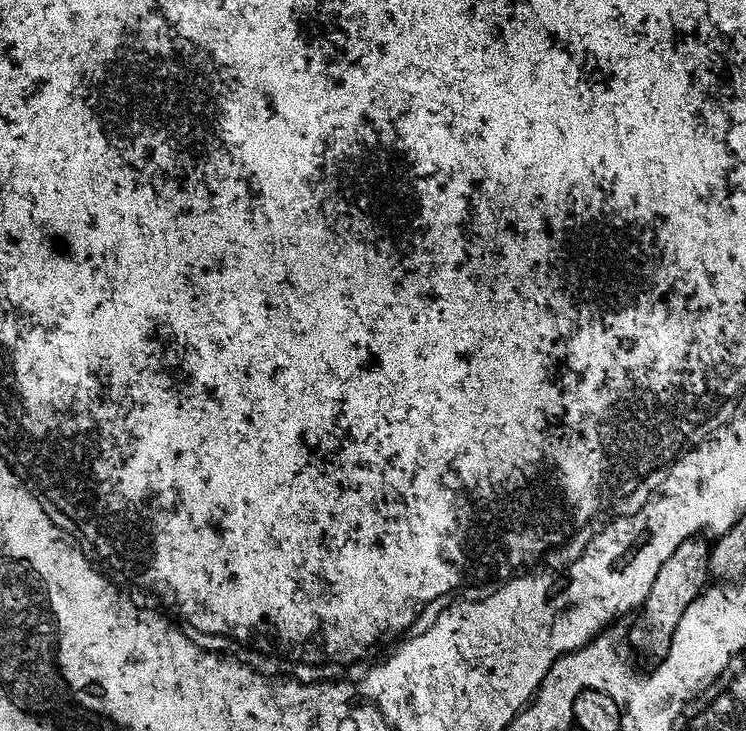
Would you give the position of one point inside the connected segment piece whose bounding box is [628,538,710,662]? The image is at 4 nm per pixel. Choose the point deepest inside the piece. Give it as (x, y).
(684, 575)

